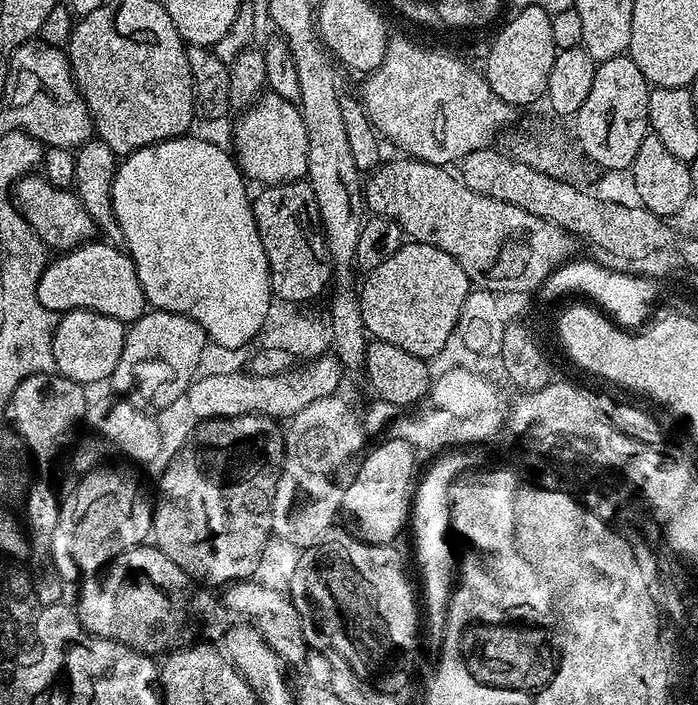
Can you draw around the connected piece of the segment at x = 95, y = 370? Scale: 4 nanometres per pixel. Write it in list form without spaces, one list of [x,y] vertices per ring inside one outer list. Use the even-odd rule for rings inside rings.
[[[76,308],[63,313],[54,330],[55,371],[85,386],[111,381],[114,366],[118,366],[118,358],[122,358],[125,331],[126,325],[118,322],[118,318],[110,318],[94,310]]]

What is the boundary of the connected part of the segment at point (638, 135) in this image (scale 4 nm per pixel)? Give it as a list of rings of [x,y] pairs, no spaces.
[[[625,54],[618,58],[601,60],[596,65],[594,82],[590,86],[590,94],[586,94],[586,102],[576,112],[576,140],[580,148],[600,168],[609,168],[612,172],[631,169],[634,154],[638,154],[638,146],[642,146],[644,137],[649,135],[648,126],[648,93],[650,85],[647,78],[634,66],[632,57]]]

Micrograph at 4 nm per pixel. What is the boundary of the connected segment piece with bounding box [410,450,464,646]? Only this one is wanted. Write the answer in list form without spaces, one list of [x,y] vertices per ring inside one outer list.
[[[454,450],[443,453],[417,481],[416,490],[413,493],[412,511],[410,513],[410,532],[414,536],[414,554],[418,564],[418,570],[424,586],[422,592],[422,604],[426,606],[426,622],[428,624],[428,636],[436,646],[443,643],[445,632],[445,620],[448,617],[448,604],[454,588],[454,569],[456,557],[450,544],[452,539],[451,524],[446,514],[446,484],[454,476],[454,472],[462,476],[460,468],[460,456]]]

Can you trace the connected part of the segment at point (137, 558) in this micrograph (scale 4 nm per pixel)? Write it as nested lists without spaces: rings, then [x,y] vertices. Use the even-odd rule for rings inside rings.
[[[155,546],[131,548],[113,558],[106,567],[87,577],[79,585],[80,597],[74,601],[76,617],[90,634],[110,638],[114,642],[122,642],[136,652],[153,658],[163,657],[177,648],[186,648],[197,639],[200,628],[204,628],[205,637],[223,637],[230,624],[230,613],[219,599],[211,596],[209,589],[197,586],[191,576],[187,576],[162,550]]]

